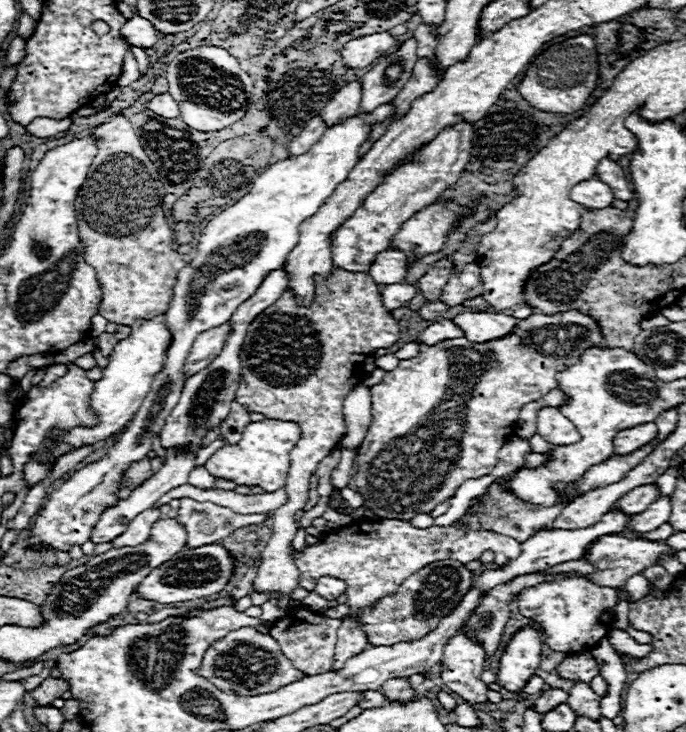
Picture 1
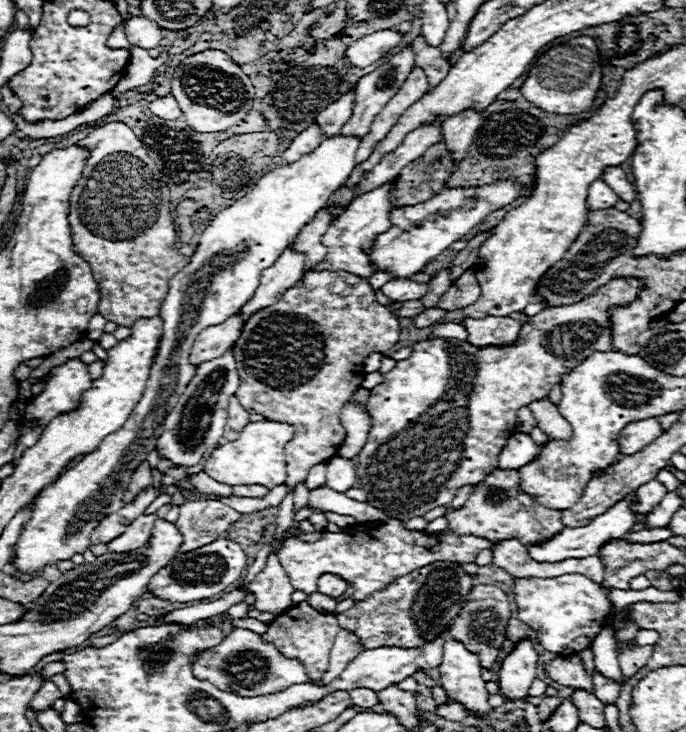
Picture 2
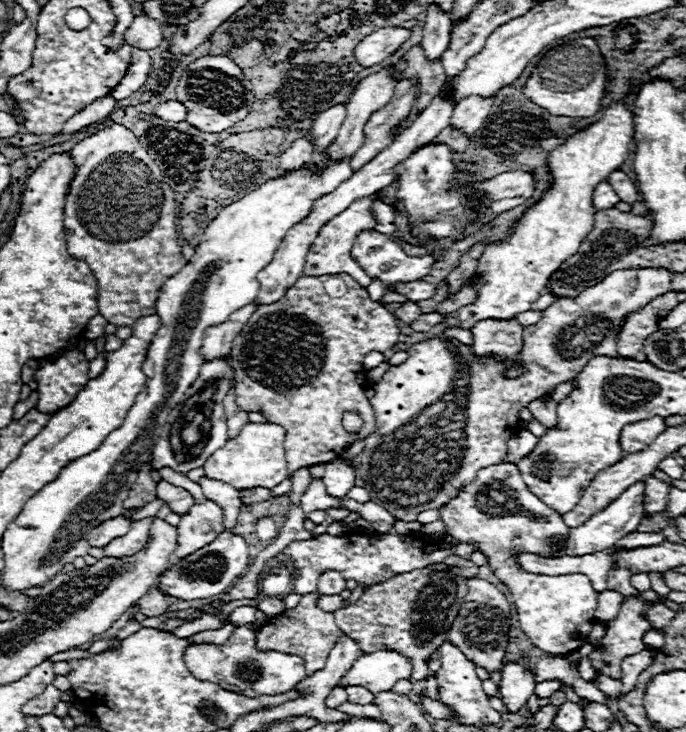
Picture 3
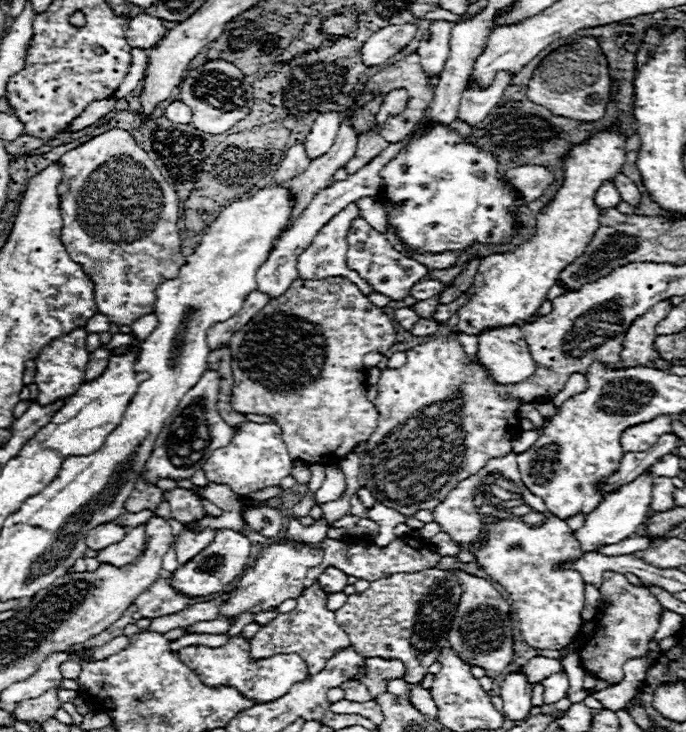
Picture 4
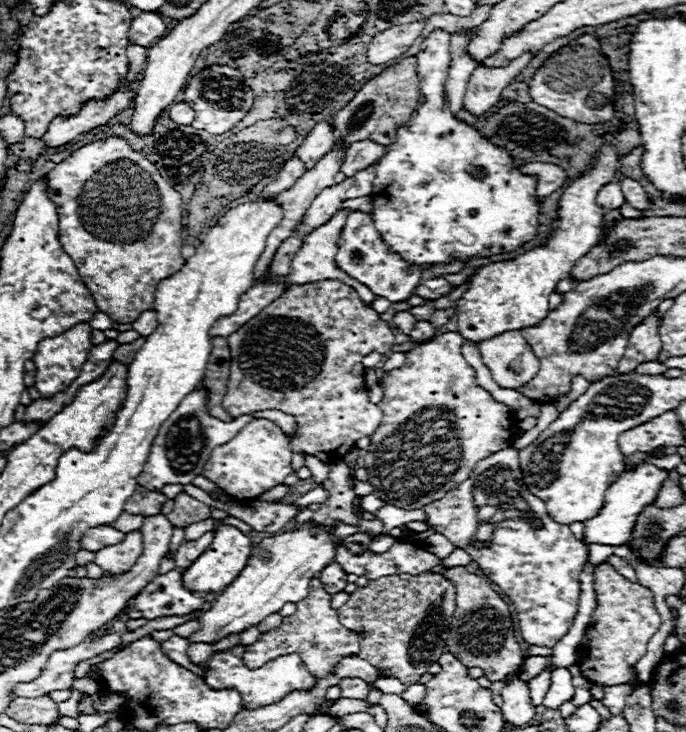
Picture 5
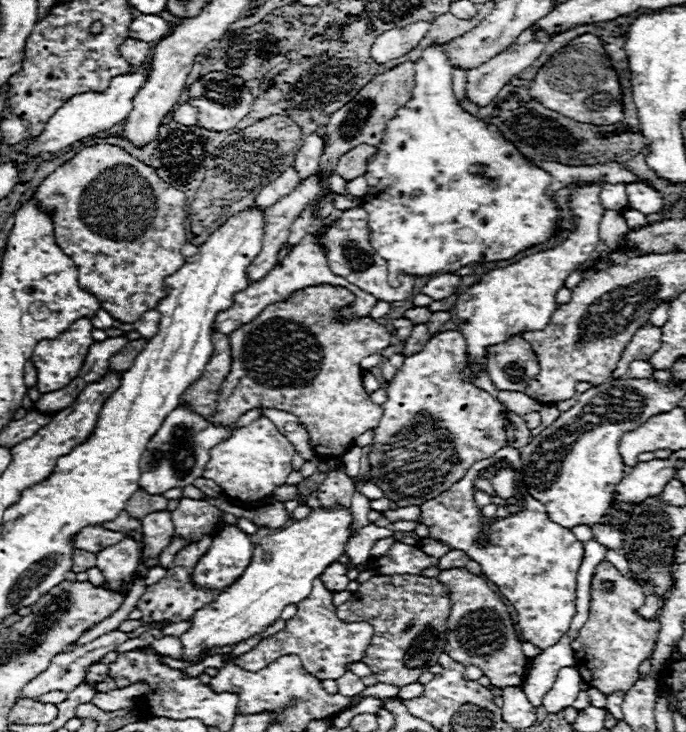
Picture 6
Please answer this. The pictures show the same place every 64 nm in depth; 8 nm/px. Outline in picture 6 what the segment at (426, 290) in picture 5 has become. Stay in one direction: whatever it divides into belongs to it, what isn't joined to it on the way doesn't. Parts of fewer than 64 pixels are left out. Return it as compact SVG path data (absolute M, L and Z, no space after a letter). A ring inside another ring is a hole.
M448 274L432 276L432 278L428 278L426 286L420 292L430 296L432 300L442 300L442 298L448 298L450 294L454 294L454 290L458 288L458 282L460 282L460 276L448 276Z

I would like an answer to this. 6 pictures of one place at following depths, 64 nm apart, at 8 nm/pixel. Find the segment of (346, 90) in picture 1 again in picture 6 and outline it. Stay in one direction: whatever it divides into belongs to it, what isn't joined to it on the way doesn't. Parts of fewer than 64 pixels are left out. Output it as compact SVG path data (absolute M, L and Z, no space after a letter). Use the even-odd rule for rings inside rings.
M310 134L304 144L300 146L300 150L296 152L296 160L294 160L294 166L300 174L300 180L308 178L312 172L318 170L318 162L320 162L320 156L324 152L324 134Z

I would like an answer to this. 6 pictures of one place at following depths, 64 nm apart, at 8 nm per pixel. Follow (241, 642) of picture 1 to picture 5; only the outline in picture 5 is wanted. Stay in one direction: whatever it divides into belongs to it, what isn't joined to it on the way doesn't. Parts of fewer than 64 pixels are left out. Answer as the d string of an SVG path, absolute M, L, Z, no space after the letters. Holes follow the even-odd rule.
M234 646L230 650L224 652L214 652L204 664L204 682L214 688L214 690L224 690L224 688L236 688L242 696L244 708L252 710L252 708L260 708L260 706L270 706L280 702L286 694L290 694L292 690L308 690L314 686L314 676L306 670L304 662L300 660L298 654L286 654L286 656L278 656L270 662L266 662L266 666L260 666L256 670L250 670L248 666L244 666L242 662L244 656L244 646Z

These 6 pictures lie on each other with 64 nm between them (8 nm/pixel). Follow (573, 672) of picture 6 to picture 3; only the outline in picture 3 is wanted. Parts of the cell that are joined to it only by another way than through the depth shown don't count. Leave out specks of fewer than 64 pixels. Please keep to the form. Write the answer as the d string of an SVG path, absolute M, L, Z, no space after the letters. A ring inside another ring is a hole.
M544 680L544 682L536 682L534 694L540 696L540 698L550 698L552 692L556 692L560 688L562 688L562 684L558 680Z

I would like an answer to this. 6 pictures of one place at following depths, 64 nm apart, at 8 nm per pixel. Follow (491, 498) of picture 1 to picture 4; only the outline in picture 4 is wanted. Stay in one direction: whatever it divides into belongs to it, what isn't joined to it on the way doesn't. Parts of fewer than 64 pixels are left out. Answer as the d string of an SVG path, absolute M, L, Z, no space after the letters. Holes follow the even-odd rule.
M514 452L506 454L504 458L488 460L488 464L478 474L462 480L448 494L448 498L434 508L434 522L438 522L442 526L442 532L446 532L452 540L456 540L462 548L472 552L478 558L478 564L498 584L504 586L504 590L510 594L518 628L530 646L542 650L562 650L574 638L578 638L584 626L582 610L584 610L586 582L580 576L580 572L554 570L552 564L564 560L576 560L578 556L582 556L580 546L572 530L566 526L566 522L550 514L544 502L524 486L524 482L520 480L520 470L516 466ZM488 476L500 476L504 480L518 482L522 486L520 494L524 504L532 506L534 512L546 516L544 522L526 524L522 518L504 518L494 524L484 522L484 516L478 514L474 506L474 496L478 492L478 486L482 486Z

